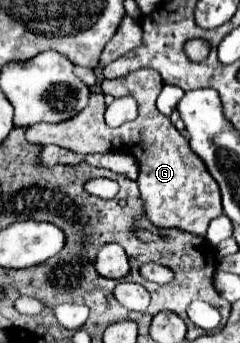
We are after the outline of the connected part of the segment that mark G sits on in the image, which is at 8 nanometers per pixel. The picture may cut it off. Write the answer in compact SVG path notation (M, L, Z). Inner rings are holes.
M138 69L122 79L102 79L102 93L108 93L116 99L126 95L136 99L138 117L134 121L124 123L118 129L110 129L104 121L104 95L92 93L86 111L80 111L74 115L74 119L66 119L66 123L32 125L26 129L26 139L38 145L54 143L76 153L104 153L110 149L120 149L134 155L140 167L138 187L148 219L156 227L178 227L204 237L208 223L222 215L220 189L208 169L202 165L202 159L192 153L188 139L184 139L172 121L156 109L156 97L162 91L162 85L164 83L160 75L152 69Z

